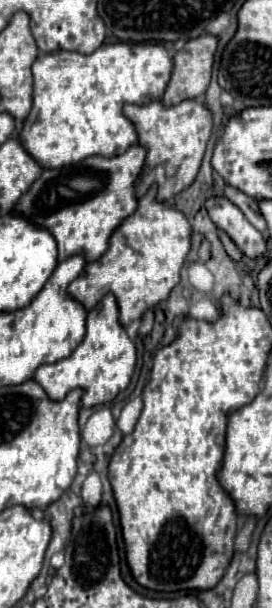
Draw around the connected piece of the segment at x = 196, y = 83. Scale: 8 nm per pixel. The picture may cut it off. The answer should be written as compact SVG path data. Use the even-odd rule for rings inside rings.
M204 33L190 39L184 49L174 57L174 71L168 89L162 97L164 105L178 105L178 101L200 97L208 89L212 79L214 53L218 49L218 37Z

